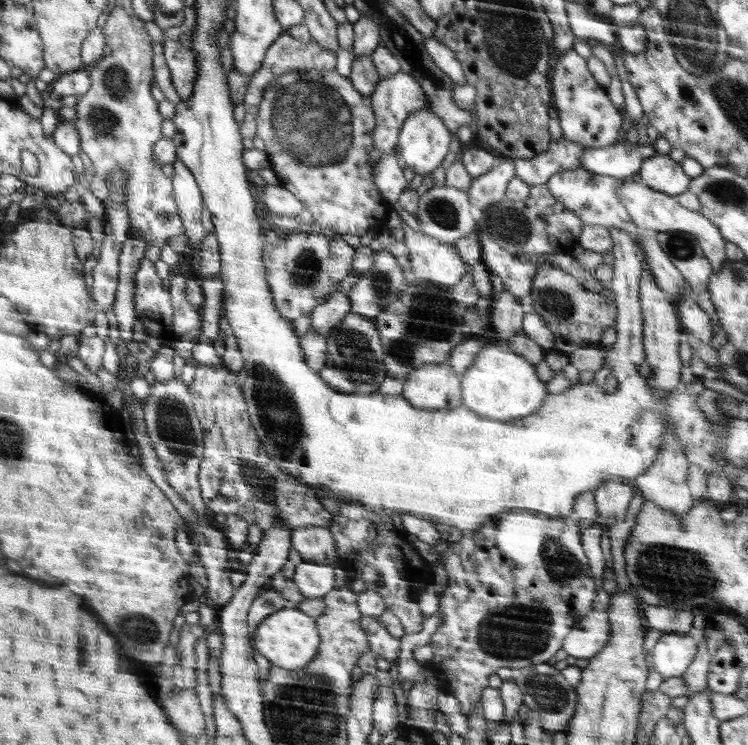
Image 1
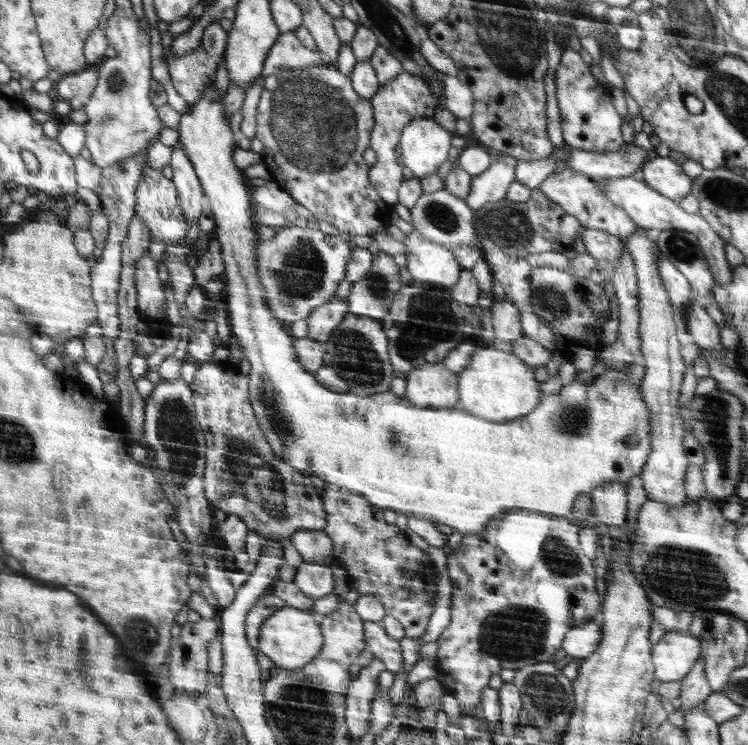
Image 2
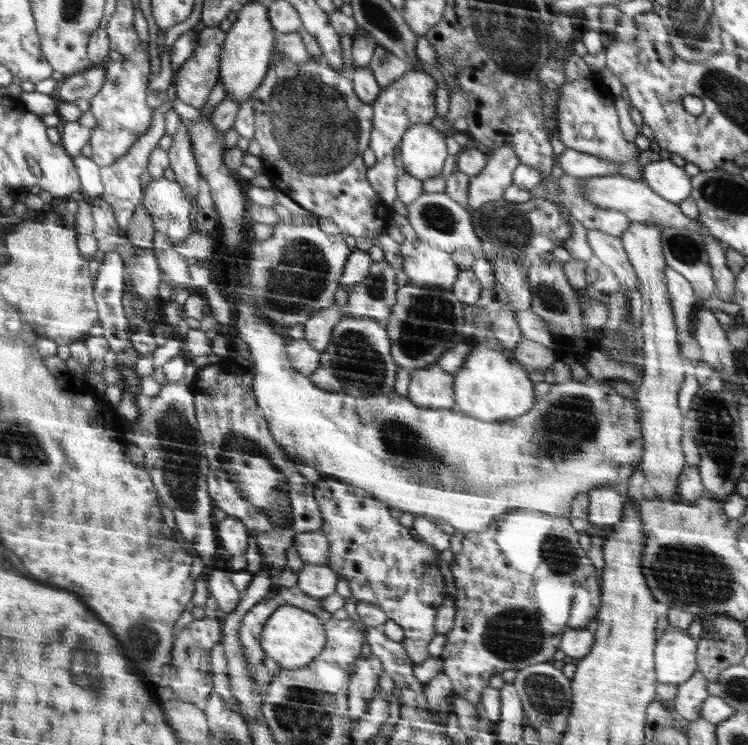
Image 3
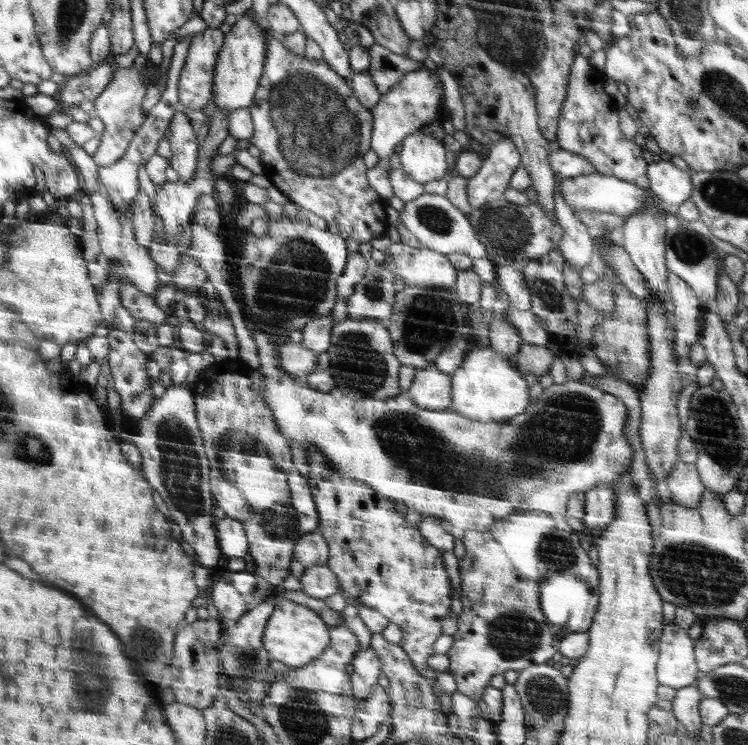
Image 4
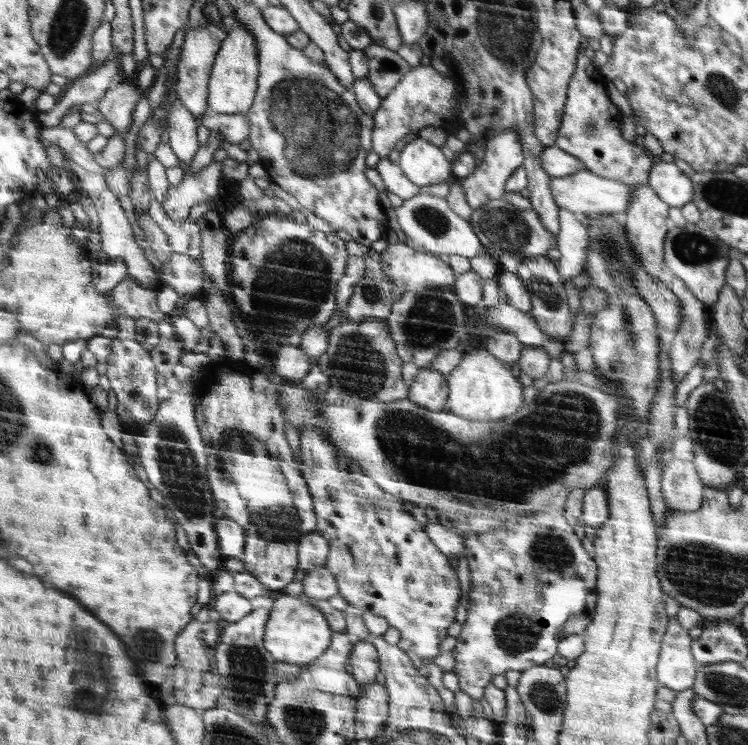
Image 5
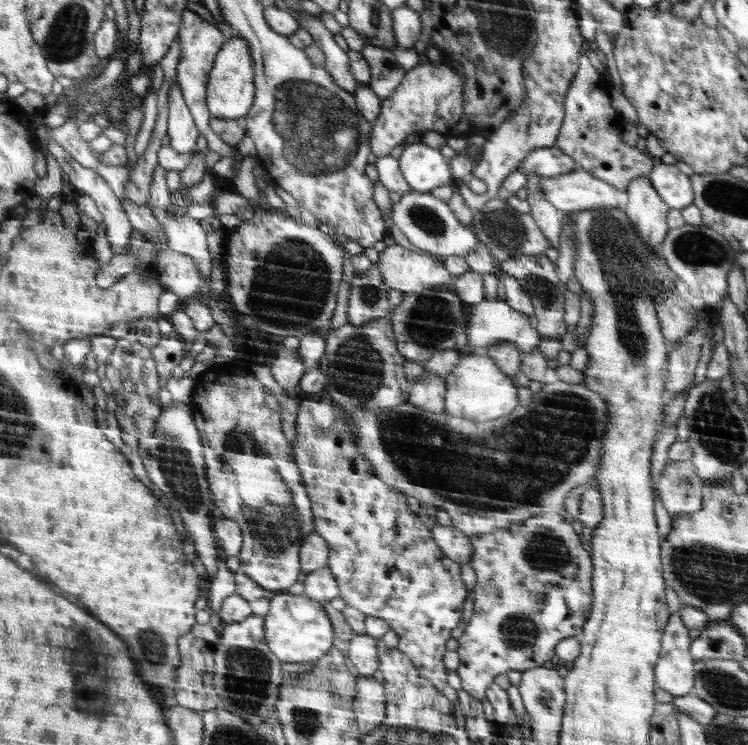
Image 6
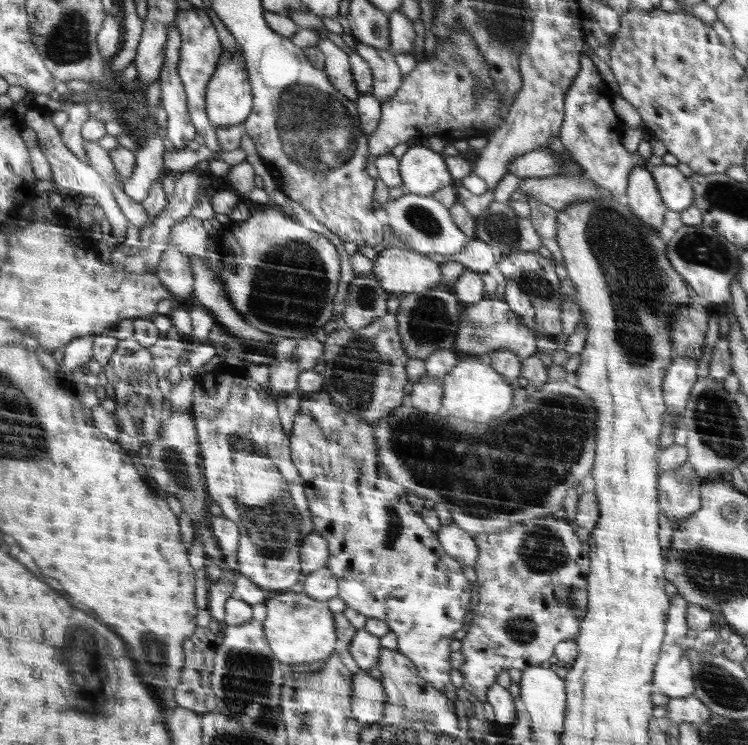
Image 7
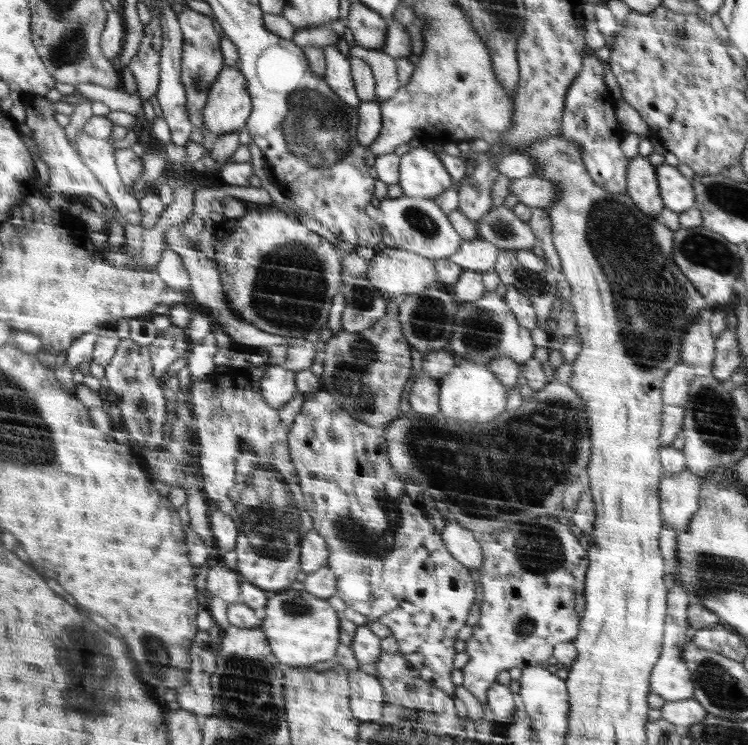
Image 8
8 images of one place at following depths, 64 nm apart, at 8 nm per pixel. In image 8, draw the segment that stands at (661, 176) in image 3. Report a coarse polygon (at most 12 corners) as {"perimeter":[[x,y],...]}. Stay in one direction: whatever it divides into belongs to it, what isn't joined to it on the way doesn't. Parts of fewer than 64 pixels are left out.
{"perimeter":[[657,167],[664,206],[680,214],[696,206],[690,178]]}

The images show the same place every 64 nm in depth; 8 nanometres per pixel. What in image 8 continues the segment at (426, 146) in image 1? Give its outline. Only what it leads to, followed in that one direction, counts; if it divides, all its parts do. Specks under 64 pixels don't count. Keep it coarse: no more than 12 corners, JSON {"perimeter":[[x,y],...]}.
{"perimeter":[[413,144],[399,157],[406,196],[434,199],[452,176],[434,150]]}

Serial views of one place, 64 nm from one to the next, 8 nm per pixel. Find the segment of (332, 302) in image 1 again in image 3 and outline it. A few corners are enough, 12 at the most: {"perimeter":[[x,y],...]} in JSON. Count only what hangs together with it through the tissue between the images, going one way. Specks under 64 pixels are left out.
{"perimeter":[[336,304],[303,324],[304,339],[321,353],[345,313]]}

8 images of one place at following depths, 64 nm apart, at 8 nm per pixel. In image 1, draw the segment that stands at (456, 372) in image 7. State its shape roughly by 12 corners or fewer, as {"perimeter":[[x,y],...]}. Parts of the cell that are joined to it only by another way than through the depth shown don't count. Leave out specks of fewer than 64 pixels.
{"perimeter":[[497,340],[460,377],[463,404],[492,420],[548,396],[534,363]]}

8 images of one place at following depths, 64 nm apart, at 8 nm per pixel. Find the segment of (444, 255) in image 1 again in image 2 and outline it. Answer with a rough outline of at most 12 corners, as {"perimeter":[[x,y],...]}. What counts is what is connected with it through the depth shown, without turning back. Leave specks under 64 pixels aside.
{"perimeter":[[405,236],[414,282],[453,287],[464,270],[451,249]]}

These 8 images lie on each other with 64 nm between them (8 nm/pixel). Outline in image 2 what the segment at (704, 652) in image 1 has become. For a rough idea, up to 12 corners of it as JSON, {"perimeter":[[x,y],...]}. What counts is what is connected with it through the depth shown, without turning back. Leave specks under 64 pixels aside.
{"perimeter":[[698,658],[680,679],[686,716],[705,701],[710,688],[705,662]]}

